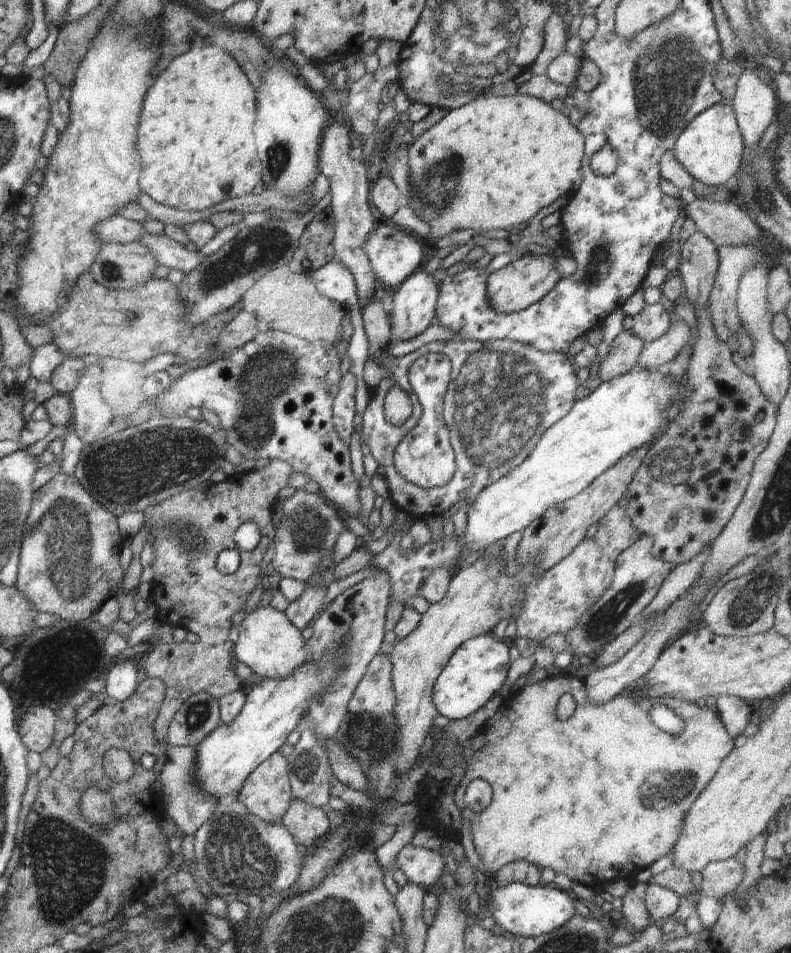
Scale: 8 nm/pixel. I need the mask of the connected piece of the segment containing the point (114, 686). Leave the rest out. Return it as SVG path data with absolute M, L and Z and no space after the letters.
M131 659L116 663L108 670L106 678L106 693L112 701L123 702L128 700L138 687L140 665L134 664Z

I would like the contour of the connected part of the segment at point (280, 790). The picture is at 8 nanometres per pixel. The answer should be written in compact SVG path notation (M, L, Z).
M280 752L254 770L238 792L246 812L264 822L280 821L292 802L286 757Z

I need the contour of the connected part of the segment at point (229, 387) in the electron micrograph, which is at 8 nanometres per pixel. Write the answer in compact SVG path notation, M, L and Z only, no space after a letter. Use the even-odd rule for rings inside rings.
M270 330L267 332L259 332L259 334L253 339L250 340L245 346L242 346L240 349L236 350L234 354L231 354L229 357L226 357L222 360L216 360L216 362L211 362L206 366L200 366L196 369L190 369L189 371L182 374L178 378L173 378L172 384L161 388L157 396L151 395L150 398L144 395L142 398L143 404L144 401L152 401L154 398L155 402L155 414L158 416L184 416L189 408L204 408L206 410L215 413L220 420L220 424L224 430L224 436L230 446L233 446L235 450L246 458L246 460L254 459L266 459L266 458L276 458L277 460L282 460L287 464L290 464L290 468L294 472L300 472L300 474L305 474L308 476L308 480L316 482L320 486L318 492L321 493L328 502L332 503L337 509L339 509L345 518L360 518L360 500L358 498L360 485L356 482L354 474L352 473L351 466L351 455L349 446L346 446L342 442L341 437L338 436L336 428L333 424L333 403L335 397L337 396L341 374L340 374L340 364L341 358L339 358L334 345L330 345L325 341L310 341L303 340L301 337L292 335L284 331L274 331Z

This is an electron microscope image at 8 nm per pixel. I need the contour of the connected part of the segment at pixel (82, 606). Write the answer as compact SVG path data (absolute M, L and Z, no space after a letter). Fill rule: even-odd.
M59 473L32 496L30 514L22 530L17 584L15 588L30 600L40 613L58 615L62 620L94 618L99 609L122 591L126 569L120 565L124 540L118 530L117 517L94 500L75 475Z

